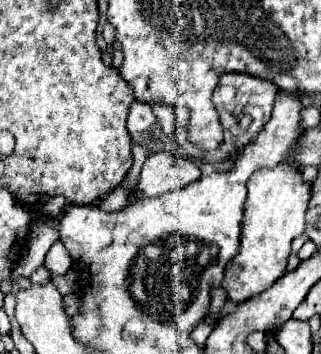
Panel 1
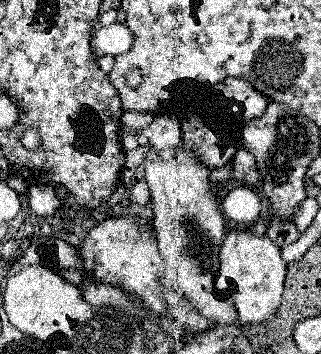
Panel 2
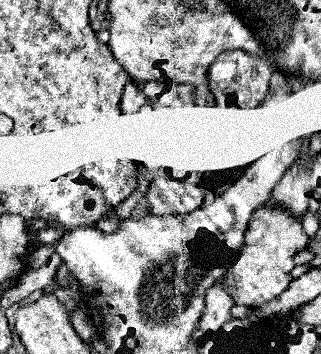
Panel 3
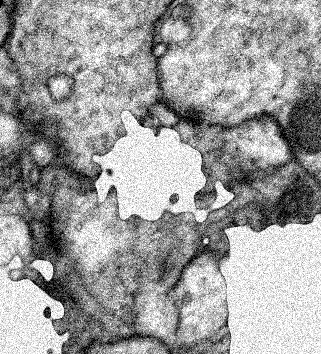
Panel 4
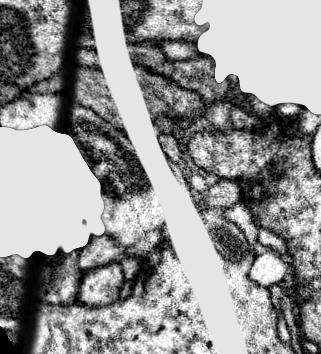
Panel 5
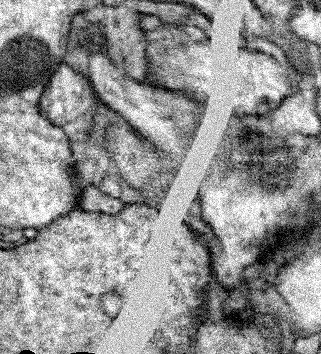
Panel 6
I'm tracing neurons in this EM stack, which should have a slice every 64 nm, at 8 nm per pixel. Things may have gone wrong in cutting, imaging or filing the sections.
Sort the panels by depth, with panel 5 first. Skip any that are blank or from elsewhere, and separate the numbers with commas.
5, 2, 4, 6, 3, 1

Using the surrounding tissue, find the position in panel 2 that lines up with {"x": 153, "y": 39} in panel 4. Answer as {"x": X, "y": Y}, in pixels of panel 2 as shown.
{"x": 96, "y": 55}

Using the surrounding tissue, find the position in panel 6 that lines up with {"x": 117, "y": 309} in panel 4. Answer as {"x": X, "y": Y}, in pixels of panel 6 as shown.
{"x": 308, "y": 156}

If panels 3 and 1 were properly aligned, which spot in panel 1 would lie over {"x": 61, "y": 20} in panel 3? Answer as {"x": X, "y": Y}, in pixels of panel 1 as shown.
{"x": 64, "y": 37}

